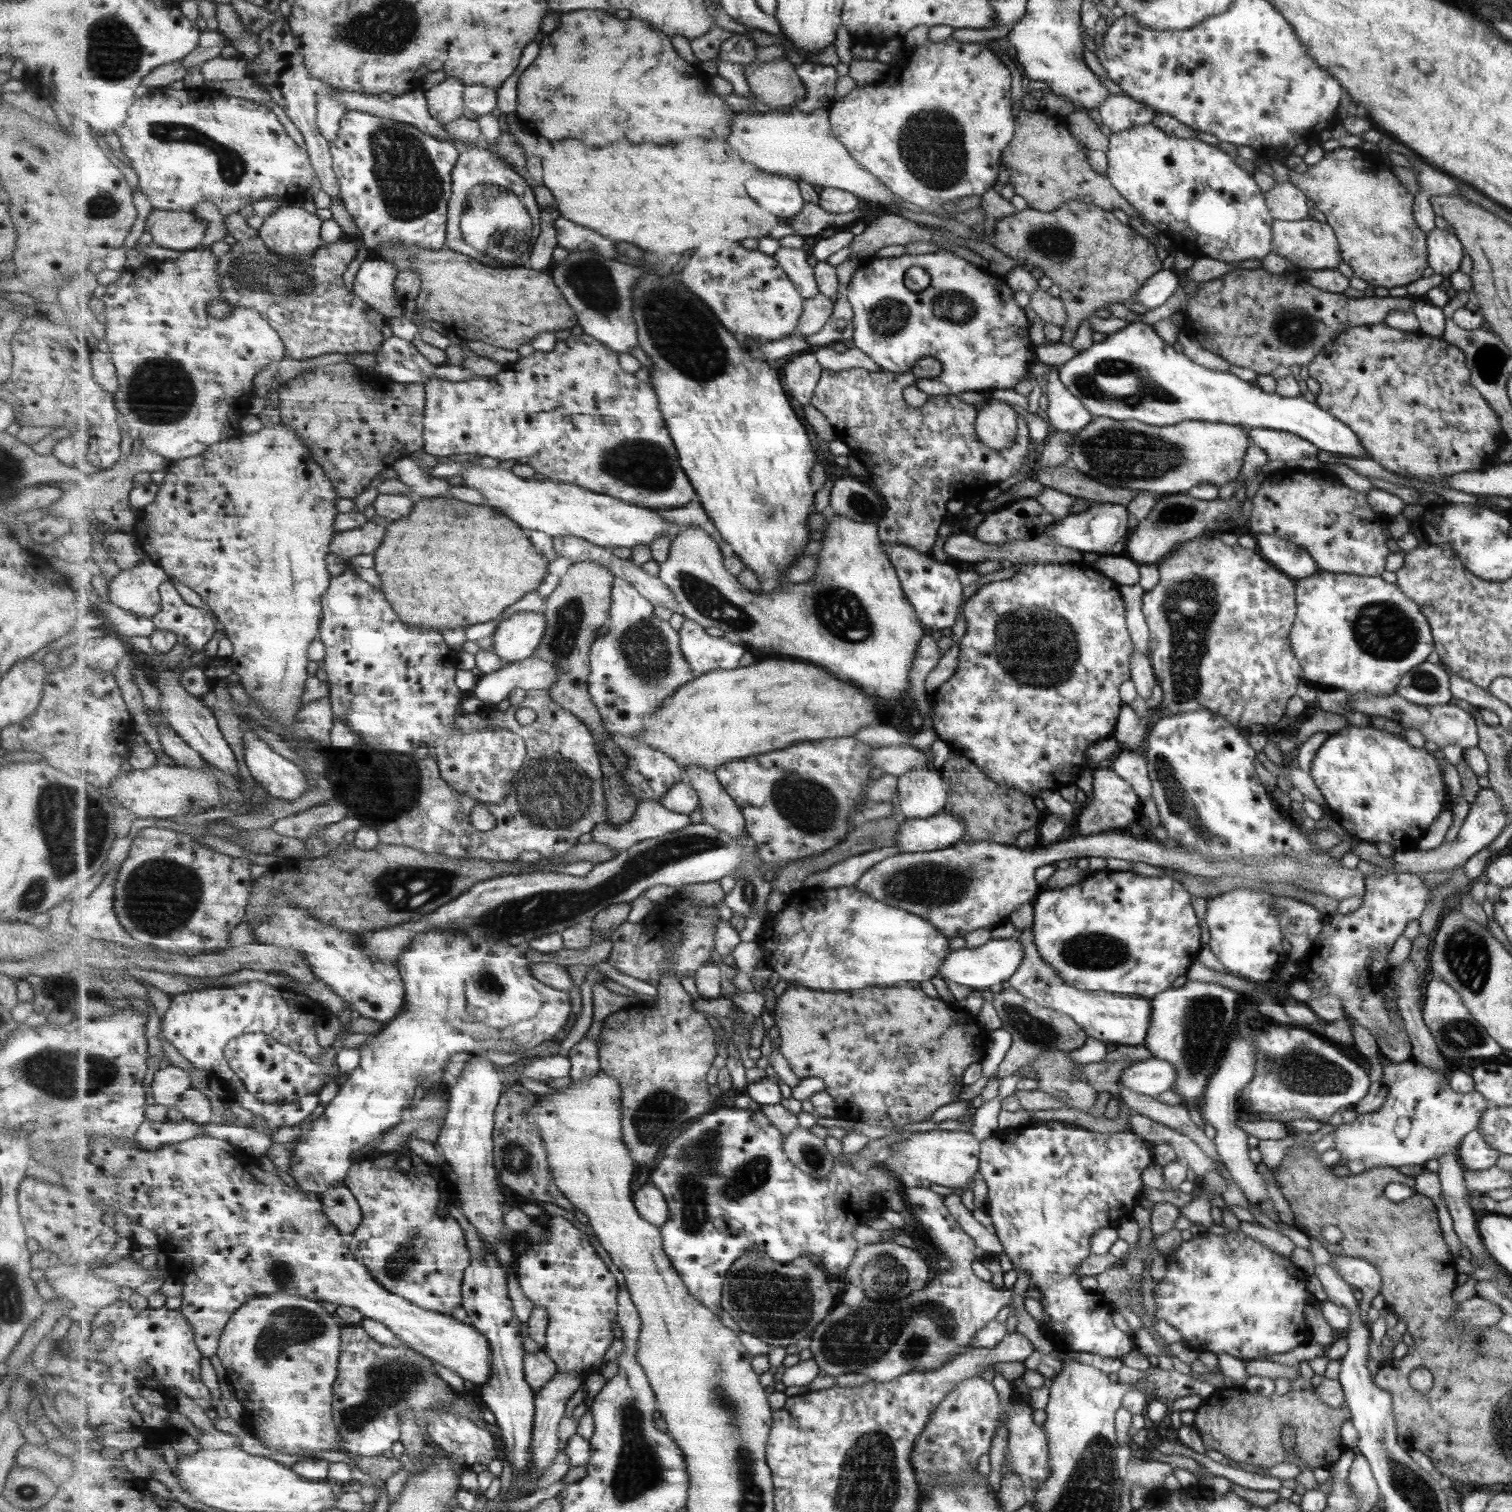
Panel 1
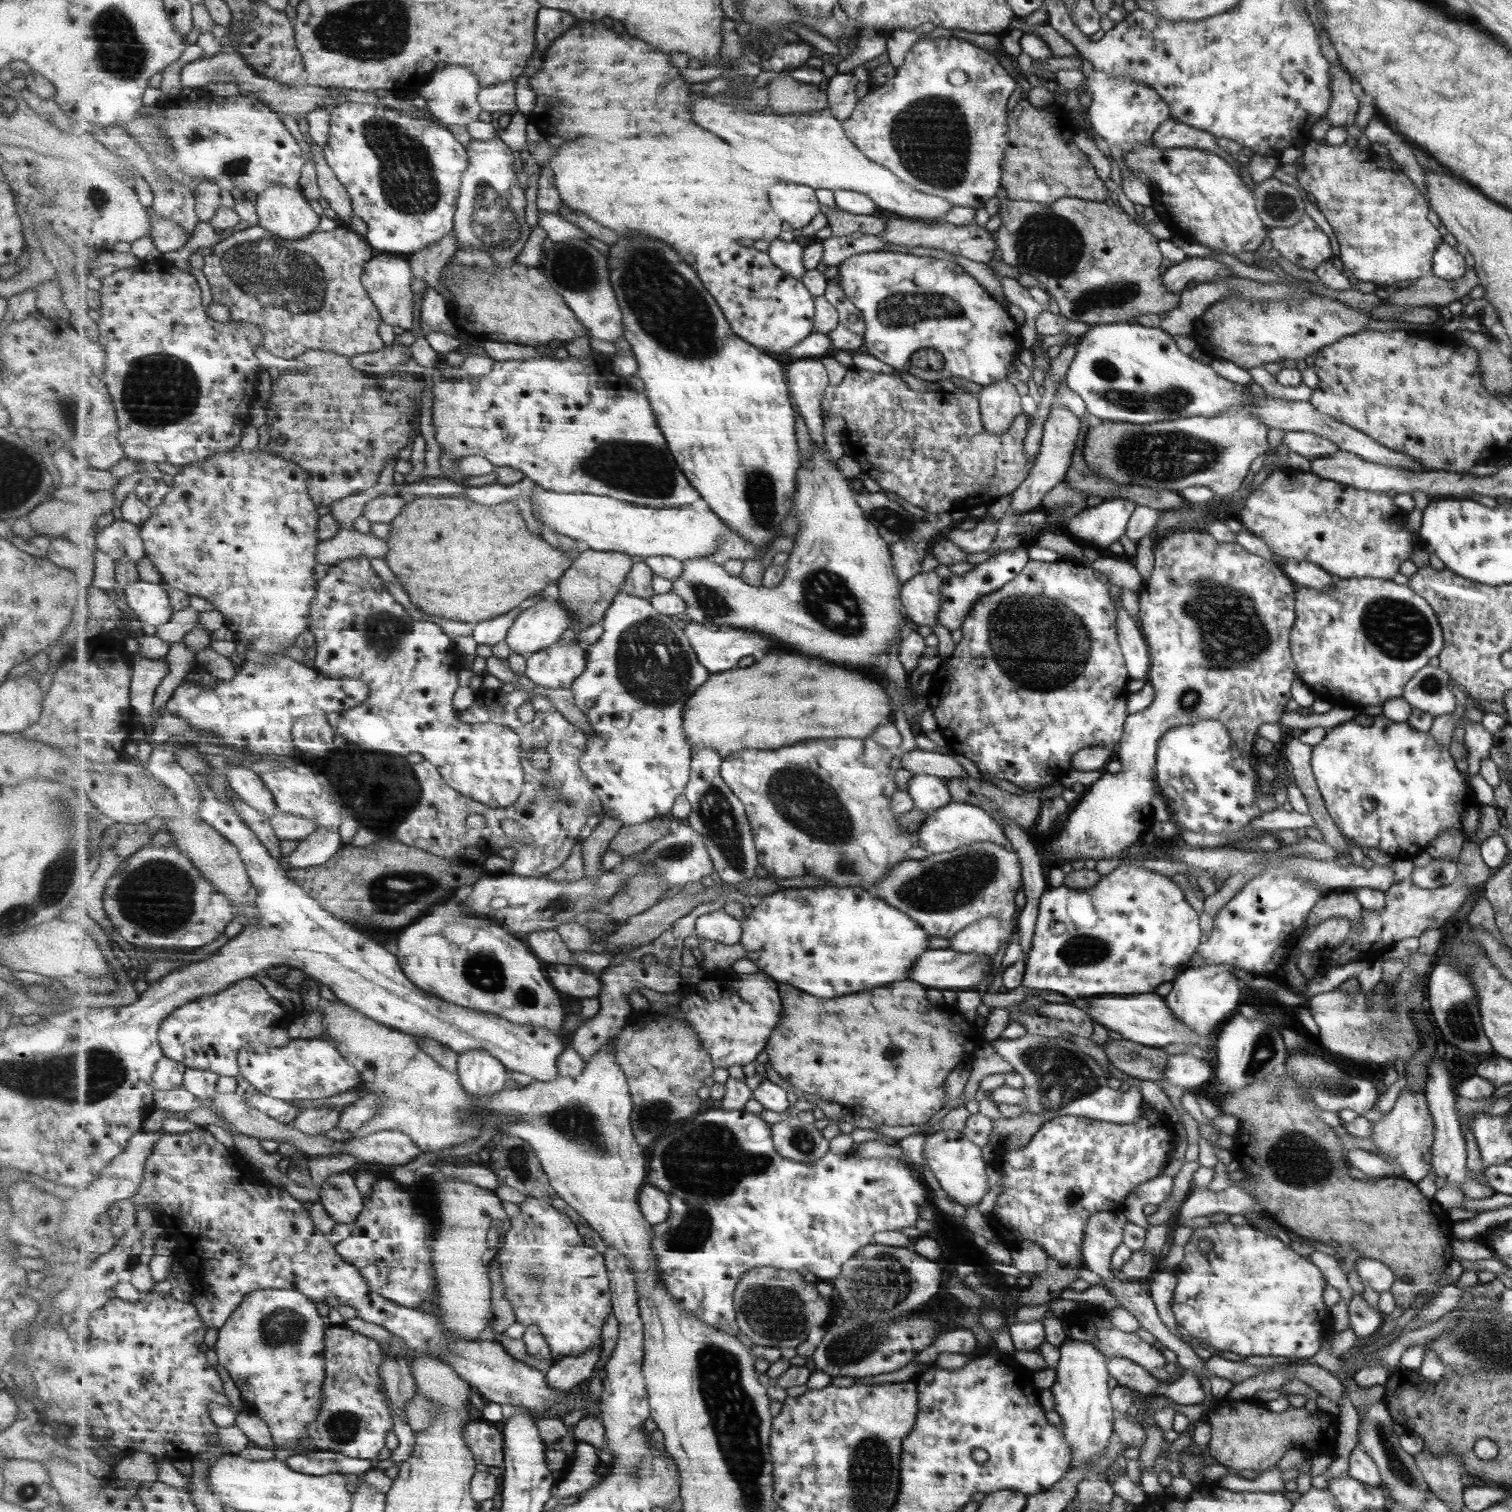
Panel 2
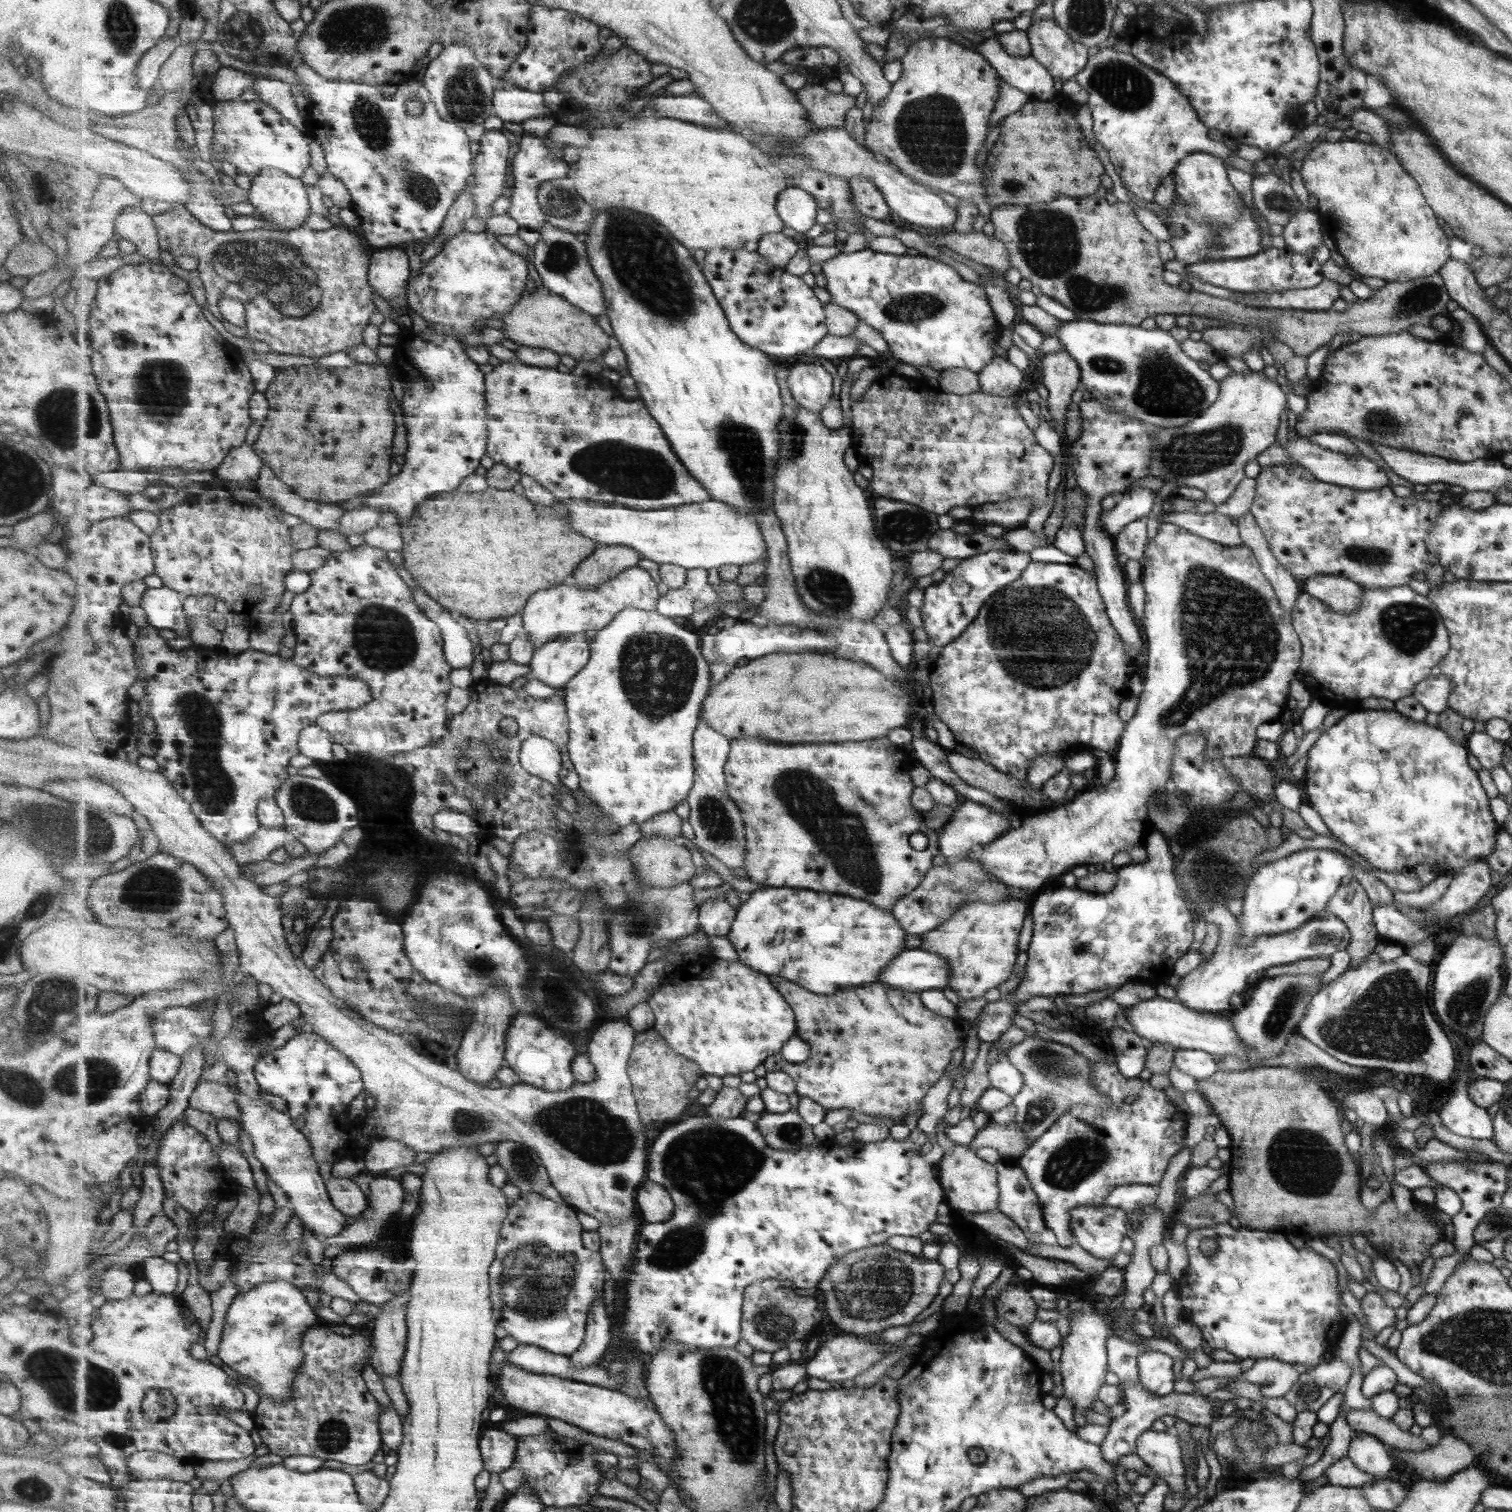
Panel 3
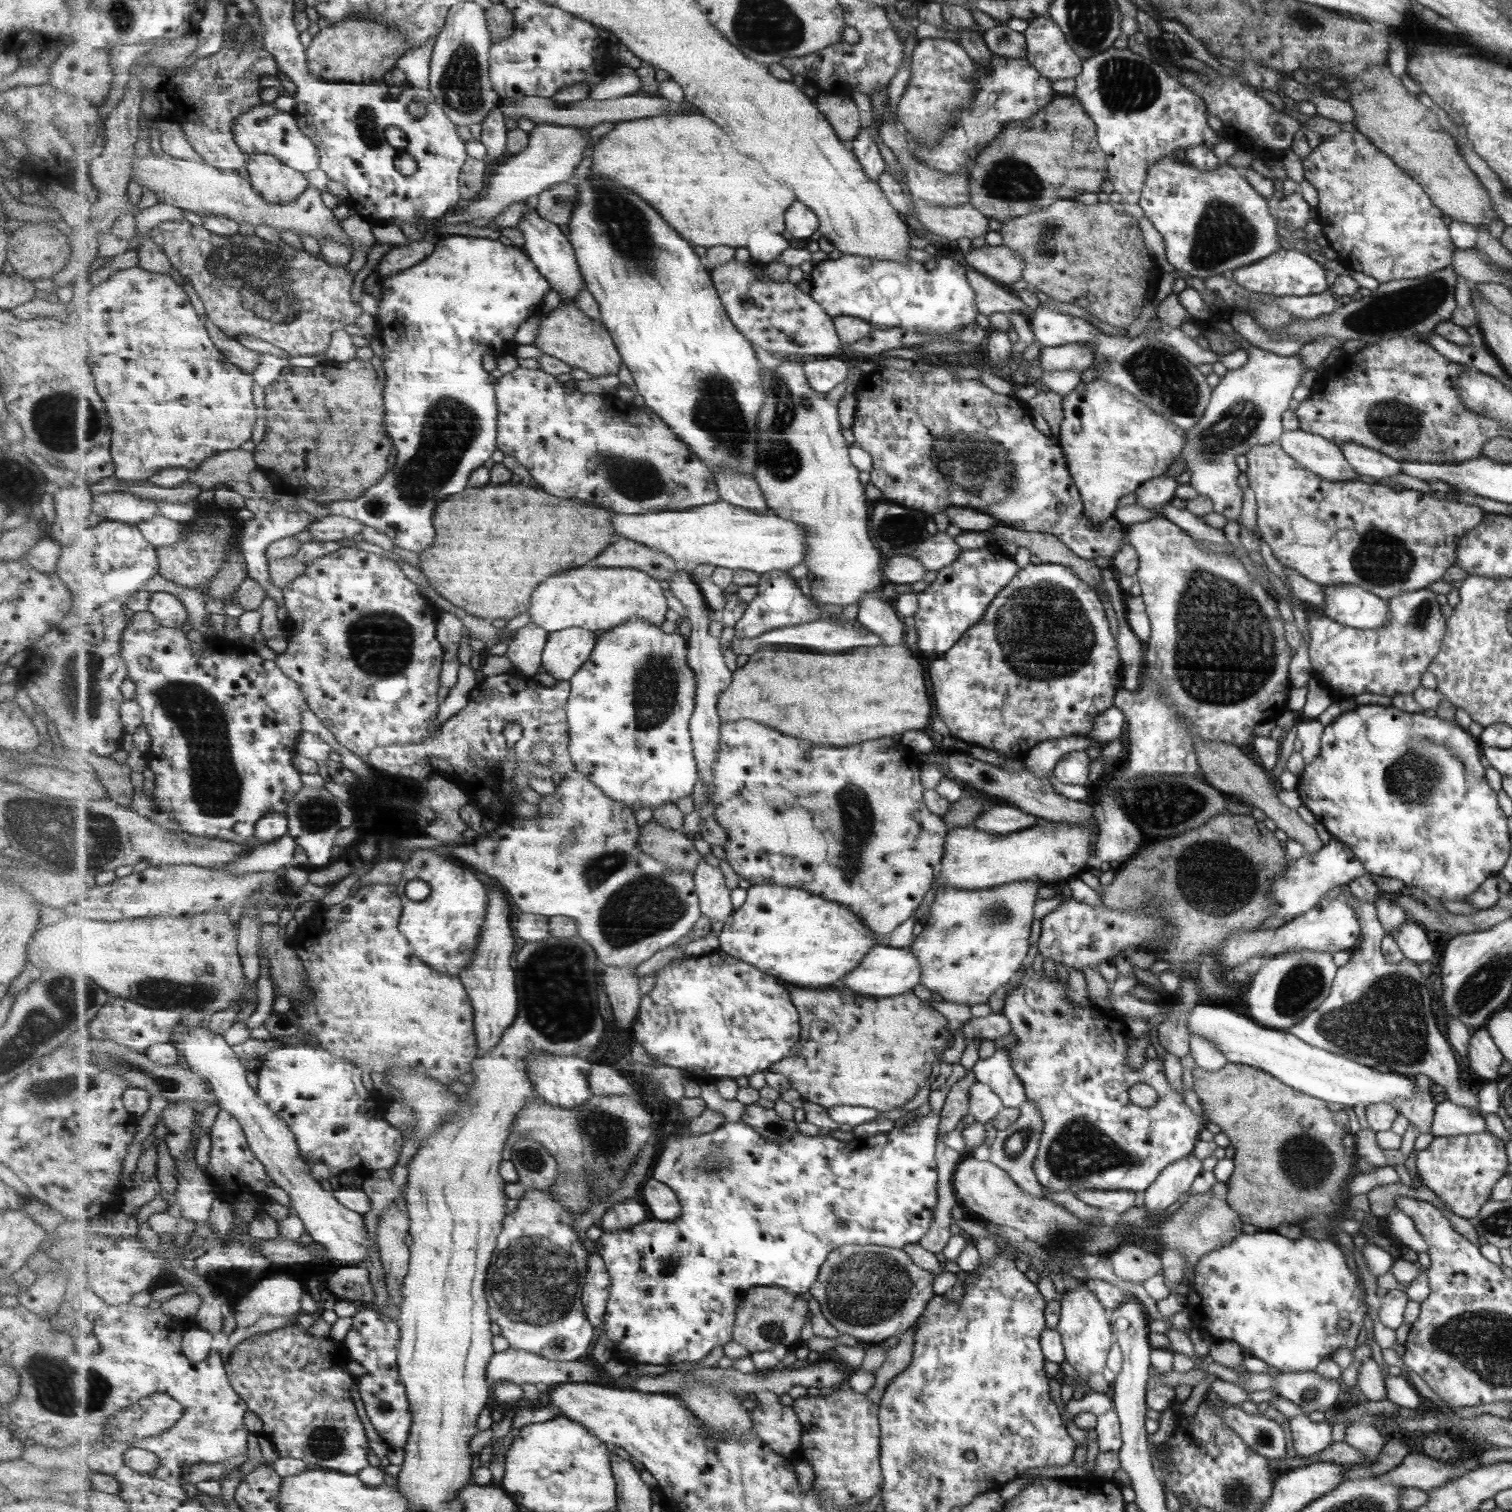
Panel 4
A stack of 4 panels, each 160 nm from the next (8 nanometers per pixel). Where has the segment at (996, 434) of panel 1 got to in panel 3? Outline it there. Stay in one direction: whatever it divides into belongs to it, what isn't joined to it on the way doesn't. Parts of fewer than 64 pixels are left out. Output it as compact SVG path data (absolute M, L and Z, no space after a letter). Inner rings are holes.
M994 356L994 359L979 371L978 383L981 392L991 393L1002 399L1015 398L1019 395L1019 386L1023 380L1023 373L1007 358Z

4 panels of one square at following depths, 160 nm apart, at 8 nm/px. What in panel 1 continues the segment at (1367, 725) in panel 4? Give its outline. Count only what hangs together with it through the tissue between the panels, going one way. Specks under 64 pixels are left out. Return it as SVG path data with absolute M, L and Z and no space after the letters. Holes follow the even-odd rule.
M1347 726L1330 734L1312 756L1308 774L1325 799L1334 822L1358 841L1371 844L1387 842L1395 851L1412 851L1417 848L1416 843L1439 812L1444 807L1450 808L1443 775L1430 751L1413 748L1404 737L1391 735L1373 726Z

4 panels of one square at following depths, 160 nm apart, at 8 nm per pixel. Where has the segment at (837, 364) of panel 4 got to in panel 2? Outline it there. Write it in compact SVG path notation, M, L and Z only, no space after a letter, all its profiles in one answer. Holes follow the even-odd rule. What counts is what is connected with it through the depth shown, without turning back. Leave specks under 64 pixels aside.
M818 359L795 360L788 368L788 387L799 414L810 428L812 440L819 447L826 447L824 430L823 397L829 386L825 366Z

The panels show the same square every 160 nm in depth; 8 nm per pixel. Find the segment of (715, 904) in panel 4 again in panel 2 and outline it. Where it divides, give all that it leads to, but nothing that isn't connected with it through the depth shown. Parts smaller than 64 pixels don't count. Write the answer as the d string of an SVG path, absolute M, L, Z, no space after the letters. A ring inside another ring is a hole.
M719 908L717 911L698 916L694 933L707 940L734 945L742 942L744 931L737 918Z

